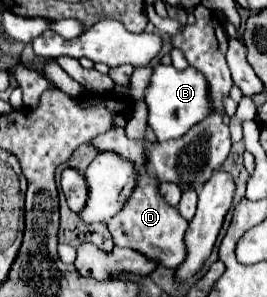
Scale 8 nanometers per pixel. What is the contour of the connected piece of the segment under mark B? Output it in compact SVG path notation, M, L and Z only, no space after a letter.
M158 65L152 71L152 77L148 87L144 89L142 101L148 107L148 125L156 133L158 141L178 139L186 135L190 127L194 127L196 123L204 121L208 115L214 113L214 105L210 99L210 85L206 77L194 67L178 71L172 65Z

